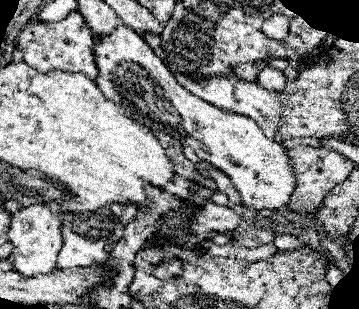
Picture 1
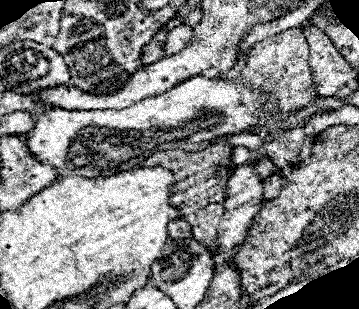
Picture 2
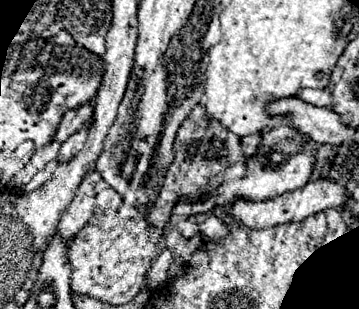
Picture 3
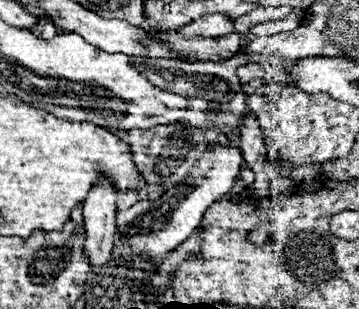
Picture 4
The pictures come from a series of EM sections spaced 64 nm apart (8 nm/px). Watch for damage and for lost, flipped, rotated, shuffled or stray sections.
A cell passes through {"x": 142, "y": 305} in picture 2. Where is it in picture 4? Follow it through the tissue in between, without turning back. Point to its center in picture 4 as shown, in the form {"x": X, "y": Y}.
{"x": 100, "y": 206}

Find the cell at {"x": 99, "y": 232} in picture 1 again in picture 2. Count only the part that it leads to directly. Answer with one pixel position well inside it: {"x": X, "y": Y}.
{"x": 183, "y": 273}

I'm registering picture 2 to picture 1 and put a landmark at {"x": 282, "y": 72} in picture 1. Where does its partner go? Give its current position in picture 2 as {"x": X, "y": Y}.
{"x": 183, "y": 22}

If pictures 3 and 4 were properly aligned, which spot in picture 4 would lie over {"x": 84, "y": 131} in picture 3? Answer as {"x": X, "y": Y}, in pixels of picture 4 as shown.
{"x": 212, "y": 44}

